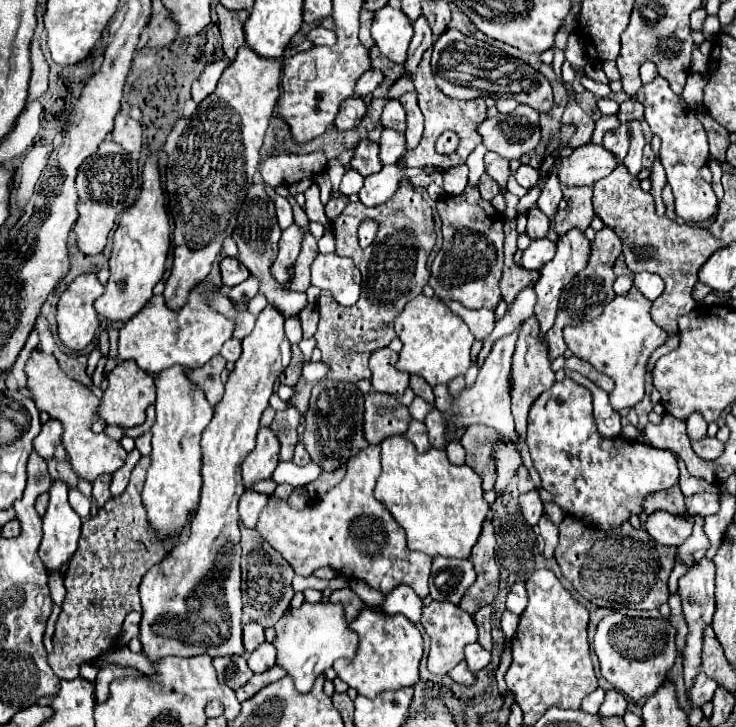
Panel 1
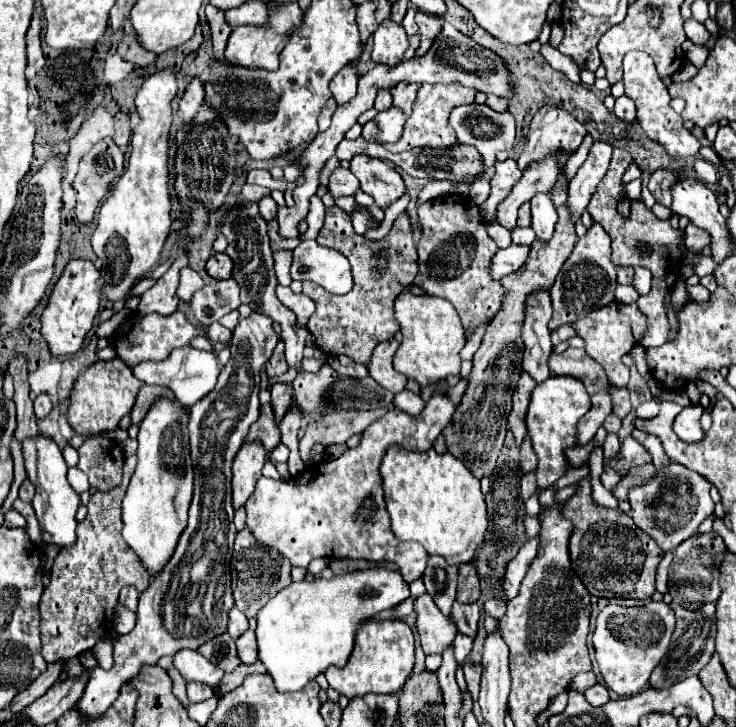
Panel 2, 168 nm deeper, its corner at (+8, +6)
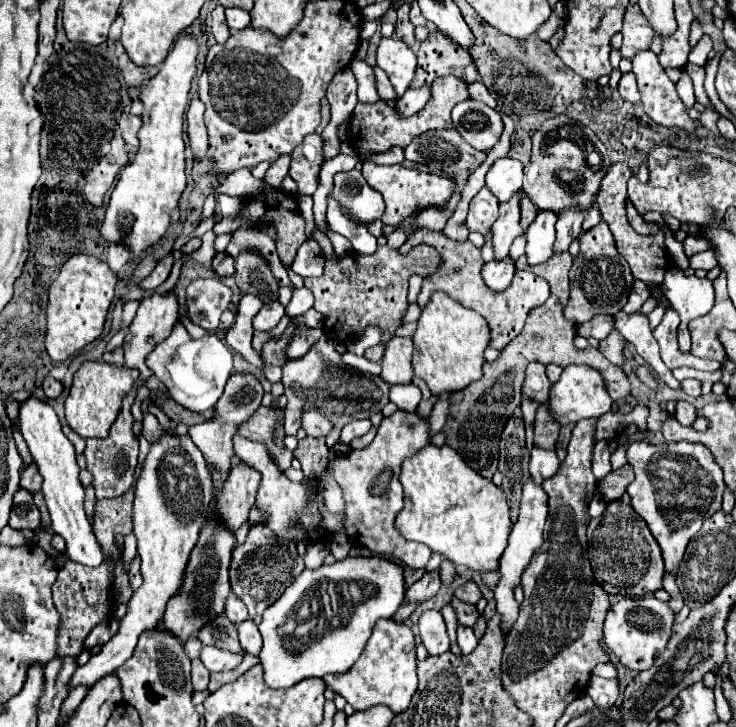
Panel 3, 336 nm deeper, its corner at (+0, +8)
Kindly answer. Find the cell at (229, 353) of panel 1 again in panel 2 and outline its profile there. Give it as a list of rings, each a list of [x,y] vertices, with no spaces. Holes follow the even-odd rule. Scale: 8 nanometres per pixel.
[[[216,322],[216,324],[212,324],[212,326],[208,328],[206,336],[208,336],[212,342],[228,342],[230,336],[232,336],[232,332],[230,332],[228,328],[224,328],[220,322]]]

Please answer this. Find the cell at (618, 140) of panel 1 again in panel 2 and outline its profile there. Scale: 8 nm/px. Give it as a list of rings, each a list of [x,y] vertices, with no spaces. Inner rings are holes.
[[[594,142],[586,162],[580,166],[576,176],[570,180],[568,200],[566,200],[564,206],[572,214],[574,224],[580,220],[582,212],[588,206],[588,200],[590,200],[592,192],[596,190],[598,182],[602,180],[604,172],[608,170],[610,158],[612,158],[612,146],[608,142]]]

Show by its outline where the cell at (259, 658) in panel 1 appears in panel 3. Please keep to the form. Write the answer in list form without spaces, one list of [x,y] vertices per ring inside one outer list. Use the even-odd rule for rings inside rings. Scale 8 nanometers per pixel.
[[[246,620],[246,622],[238,624],[238,634],[240,634],[240,644],[242,644],[244,652],[258,656],[262,650],[262,638],[260,638],[258,626],[252,620]]]

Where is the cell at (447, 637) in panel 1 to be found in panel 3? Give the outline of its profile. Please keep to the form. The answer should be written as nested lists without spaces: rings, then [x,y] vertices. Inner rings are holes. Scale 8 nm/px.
[[[426,610],[418,620],[418,628],[422,644],[426,646],[430,656],[440,656],[450,648],[446,624],[440,610]]]

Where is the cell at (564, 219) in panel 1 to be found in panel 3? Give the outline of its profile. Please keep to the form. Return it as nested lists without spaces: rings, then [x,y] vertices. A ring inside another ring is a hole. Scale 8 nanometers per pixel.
[[[556,252],[548,262],[538,264],[538,266],[530,266],[526,262],[526,256],[520,256],[516,260],[516,268],[518,270],[530,270],[534,274],[540,274],[542,278],[546,278],[546,282],[550,284],[550,298],[542,304],[536,306],[528,312],[526,318],[526,326],[524,330],[506,346],[500,350],[498,360],[494,362],[486,362],[484,364],[484,374],[480,380],[468,384],[464,390],[458,390],[452,394],[452,406],[450,406],[450,414],[444,426],[444,434],[446,434],[446,446],[454,448],[464,462],[476,470],[480,476],[484,478],[492,478],[492,474],[498,468],[498,444],[500,444],[500,436],[502,430],[506,426],[506,422],[512,418],[516,406],[520,406],[522,402],[522,382],[524,382],[524,372],[526,366],[530,362],[542,362],[542,364],[556,364],[556,366],[570,366],[570,364],[586,364],[590,368],[596,368],[608,388],[608,394],[612,400],[624,400],[630,396],[630,382],[628,376],[624,374],[624,370],[620,370],[618,366],[612,366],[598,348],[588,346],[586,350],[578,350],[574,346],[574,326],[570,322],[564,322],[562,310],[568,302],[568,270],[572,266],[572,256],[570,252]]]

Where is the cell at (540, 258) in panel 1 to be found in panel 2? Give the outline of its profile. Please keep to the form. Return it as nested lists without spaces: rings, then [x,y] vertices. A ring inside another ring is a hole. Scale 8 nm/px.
[[[512,244],[504,250],[498,250],[492,258],[492,268],[490,268],[492,280],[502,280],[510,272],[516,272],[524,264],[528,252],[530,252],[528,246],[518,246],[518,244]]]

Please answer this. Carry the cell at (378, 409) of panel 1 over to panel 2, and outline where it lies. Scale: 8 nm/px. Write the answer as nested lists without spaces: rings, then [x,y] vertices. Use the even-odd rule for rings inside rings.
[[[376,408],[376,410],[338,410],[322,416],[320,420],[310,420],[304,436],[300,438],[300,456],[308,466],[311,461],[310,448],[316,444],[332,446],[332,444],[344,444],[350,436],[364,432],[374,420],[382,418],[388,412],[388,408]]]

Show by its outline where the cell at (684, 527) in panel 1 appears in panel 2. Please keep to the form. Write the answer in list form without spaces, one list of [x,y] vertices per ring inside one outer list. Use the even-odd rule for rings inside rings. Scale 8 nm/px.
[[[670,462],[666,468],[656,468],[652,480],[636,486],[628,492],[628,502],[632,506],[632,520],[646,532],[662,552],[672,552],[688,536],[692,536],[698,526],[714,512],[714,502],[710,498],[712,484],[704,480],[698,472],[684,468],[678,462]]]

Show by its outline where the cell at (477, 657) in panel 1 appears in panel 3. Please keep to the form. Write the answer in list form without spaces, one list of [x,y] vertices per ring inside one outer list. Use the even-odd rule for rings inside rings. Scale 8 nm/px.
[[[458,626],[458,646],[460,646],[462,654],[470,654],[478,646],[478,640],[476,640],[472,628]]]

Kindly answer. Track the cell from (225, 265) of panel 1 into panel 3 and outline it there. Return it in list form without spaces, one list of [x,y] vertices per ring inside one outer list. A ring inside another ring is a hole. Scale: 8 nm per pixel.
[[[218,252],[212,260],[212,270],[218,274],[218,276],[232,276],[234,274],[234,258],[230,254],[224,254],[224,252]]]

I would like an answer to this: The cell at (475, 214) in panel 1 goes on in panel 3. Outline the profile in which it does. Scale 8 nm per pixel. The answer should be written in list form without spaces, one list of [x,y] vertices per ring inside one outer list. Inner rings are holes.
[[[416,228],[408,236],[408,240],[399,248],[400,253],[407,254],[414,246],[420,245],[422,242],[428,246],[434,246],[438,250],[438,254],[442,256],[442,264],[440,264],[440,270],[436,274],[424,278],[424,284],[422,284],[422,290],[418,296],[420,308],[424,308],[424,304],[428,302],[432,292],[436,292],[436,290],[450,294],[456,302],[478,312],[488,322],[488,328],[494,332],[494,346],[488,346],[488,348],[502,350],[516,334],[522,332],[528,310],[544,304],[548,294],[550,294],[548,282],[544,278],[528,272],[528,270],[516,271],[512,284],[506,290],[502,290],[502,292],[490,290],[486,286],[486,282],[482,280],[482,274],[480,274],[482,264],[484,264],[484,260],[480,256],[480,248],[476,248],[470,240],[466,240],[466,242],[450,240],[450,238],[446,238],[444,232],[434,232],[428,228]]]

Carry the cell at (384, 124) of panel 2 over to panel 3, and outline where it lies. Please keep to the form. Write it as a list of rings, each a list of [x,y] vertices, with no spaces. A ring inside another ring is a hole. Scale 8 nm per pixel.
[[[408,88],[406,94],[396,100],[396,112],[398,112],[402,118],[410,118],[410,116],[414,116],[416,112],[420,112],[422,106],[426,106],[428,98],[430,98],[430,88],[424,88],[424,94],[422,94],[420,90]]]

